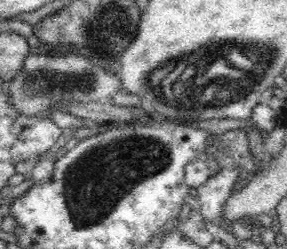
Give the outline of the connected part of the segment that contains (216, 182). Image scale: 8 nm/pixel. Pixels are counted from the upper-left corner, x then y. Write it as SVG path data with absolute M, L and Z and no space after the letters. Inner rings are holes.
M225 167L215 175L209 176L209 179L197 188L196 200L201 205L201 213L205 219L225 228L225 223L222 223L222 211L232 192L233 183L243 170L245 167Z

